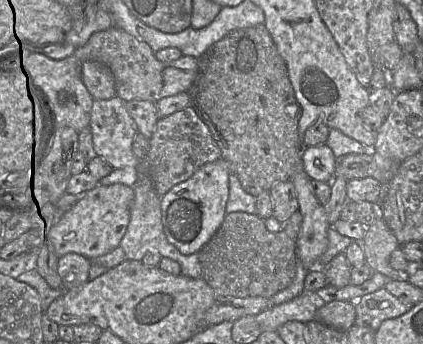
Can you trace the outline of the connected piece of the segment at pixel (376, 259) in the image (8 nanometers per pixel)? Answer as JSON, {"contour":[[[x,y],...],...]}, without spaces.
{"contour":[[[382,218],[366,228],[366,234],[361,241],[365,263],[374,272],[381,273],[390,279],[400,276],[390,265],[392,252],[400,247],[396,236]]]}

